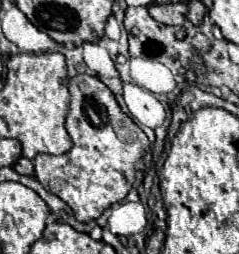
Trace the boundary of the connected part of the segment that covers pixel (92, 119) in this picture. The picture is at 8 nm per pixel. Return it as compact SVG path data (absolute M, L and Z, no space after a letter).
M76 75L68 81L70 113L66 131L72 139L72 149L64 155L36 155L34 177L40 185L58 195L82 223L94 221L112 203L126 199L134 183L134 165L150 147L144 131L122 113L112 91L92 75Z

